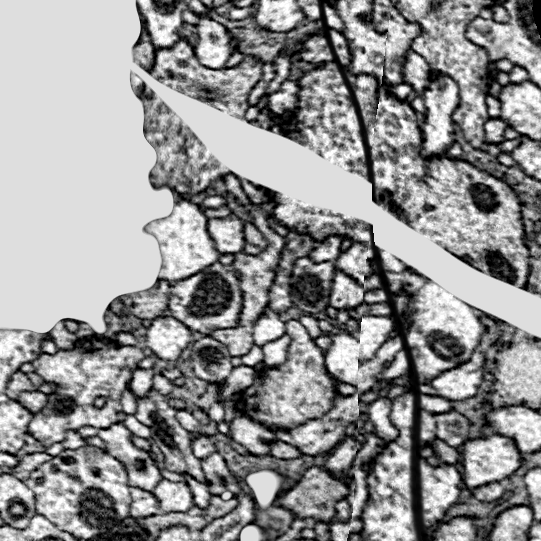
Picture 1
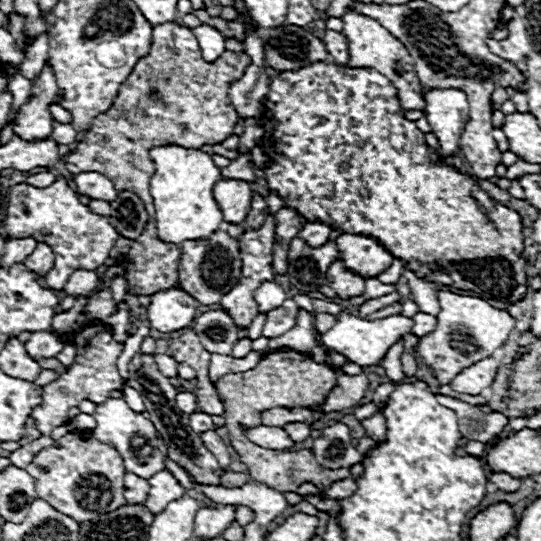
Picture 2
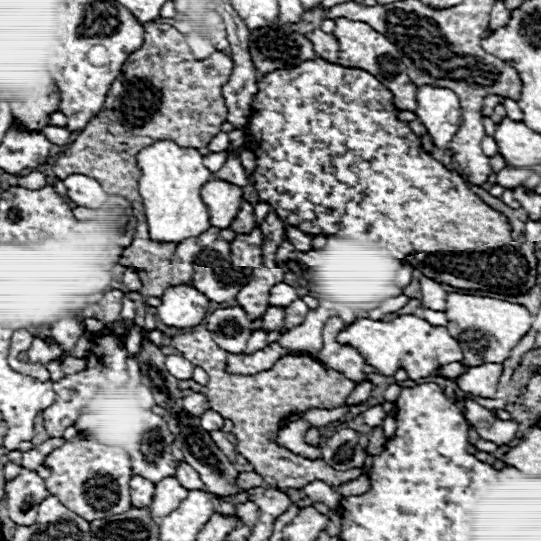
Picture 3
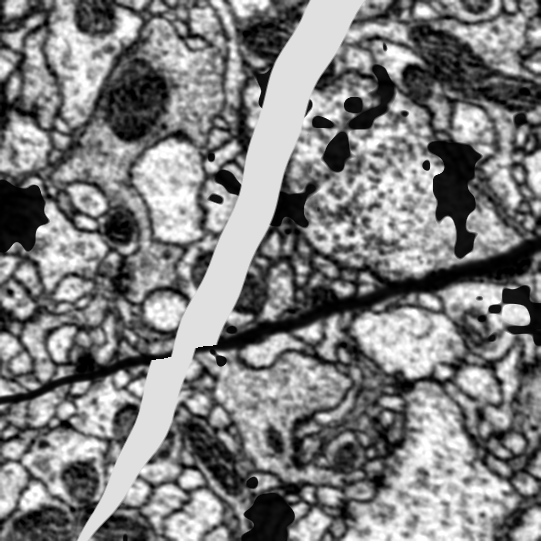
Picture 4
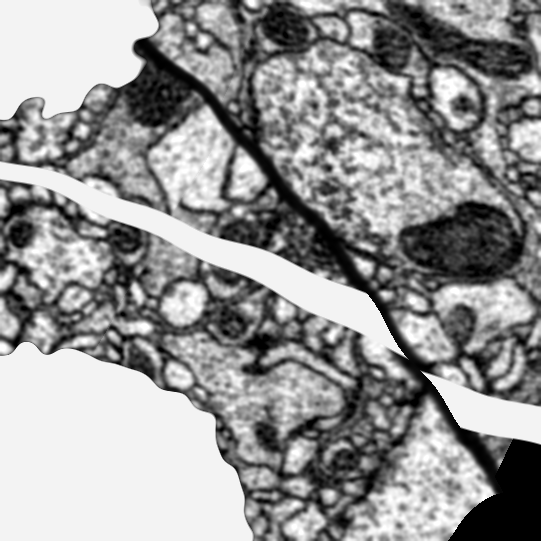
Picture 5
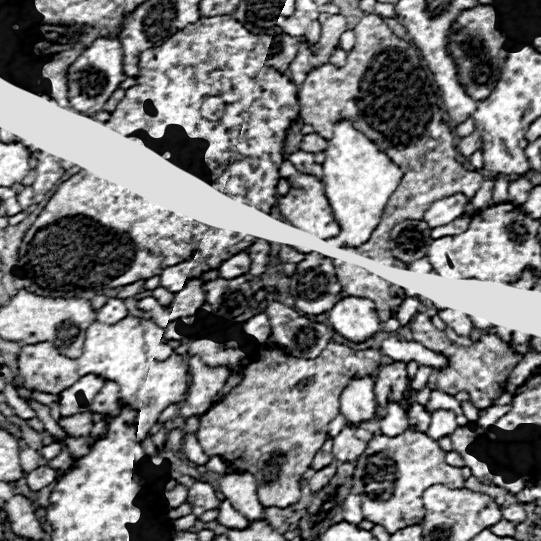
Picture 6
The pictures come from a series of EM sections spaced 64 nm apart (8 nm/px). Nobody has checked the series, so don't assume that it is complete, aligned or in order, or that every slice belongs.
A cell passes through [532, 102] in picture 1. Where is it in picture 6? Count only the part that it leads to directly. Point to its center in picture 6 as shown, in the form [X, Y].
[3, 164]

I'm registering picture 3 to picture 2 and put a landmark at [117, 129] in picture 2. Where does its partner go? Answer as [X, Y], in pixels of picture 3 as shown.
[107, 130]

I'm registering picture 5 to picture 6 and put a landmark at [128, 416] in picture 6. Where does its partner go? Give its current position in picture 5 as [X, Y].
[426, 406]

